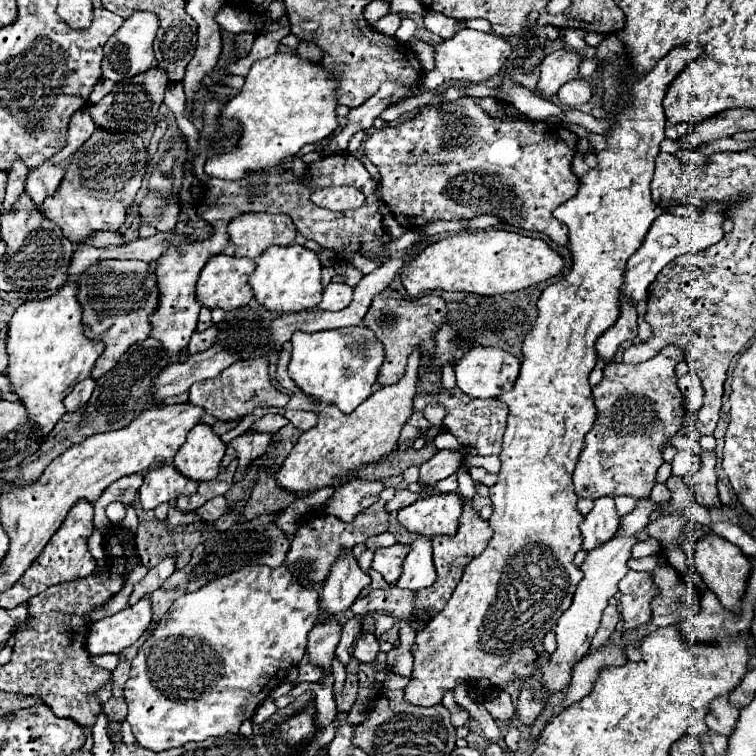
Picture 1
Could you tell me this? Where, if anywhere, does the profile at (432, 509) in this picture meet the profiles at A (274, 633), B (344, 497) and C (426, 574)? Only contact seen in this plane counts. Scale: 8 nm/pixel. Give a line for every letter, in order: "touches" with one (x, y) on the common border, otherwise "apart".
A: apart
B: apart
C: touches (426, 535)

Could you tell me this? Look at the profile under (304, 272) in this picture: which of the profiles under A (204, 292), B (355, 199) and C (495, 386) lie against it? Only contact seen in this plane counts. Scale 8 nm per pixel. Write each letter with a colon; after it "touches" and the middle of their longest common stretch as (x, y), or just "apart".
A: touches (249, 278)
B: apart
C: apart

